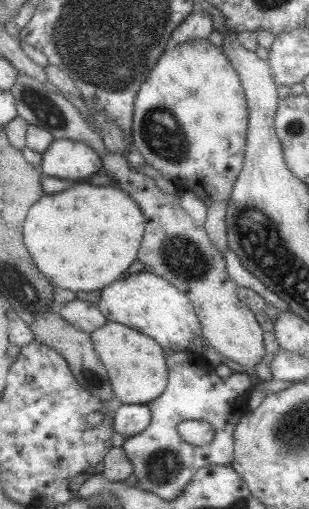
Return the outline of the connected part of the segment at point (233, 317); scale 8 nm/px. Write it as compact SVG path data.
M107 153L103 159L104 172L127 193L145 215L145 232L138 260L146 265L147 272L154 273L172 283L192 303L202 325L205 342L220 355L236 361L254 375L253 368L266 354L264 331L255 313L238 298L238 285L230 279L224 255L210 241L204 226L196 225L182 209L177 194L168 194L156 186L156 182L140 172L132 171L127 155Z

